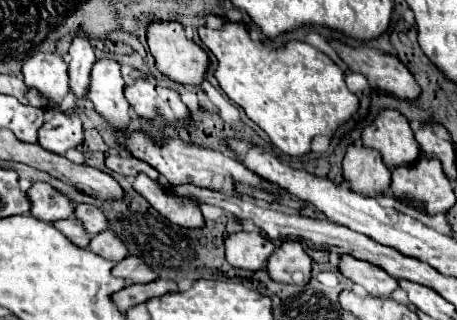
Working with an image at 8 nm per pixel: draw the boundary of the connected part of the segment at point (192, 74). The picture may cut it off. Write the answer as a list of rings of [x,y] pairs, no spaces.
[[[151,20],[149,26],[147,26],[147,44],[149,44],[149,50],[151,50],[153,58],[155,58],[157,70],[161,74],[169,76],[171,80],[181,82],[181,84],[197,84],[199,86],[201,80],[205,78],[205,70],[209,66],[207,52],[185,36],[185,30],[183,30],[181,22],[175,22],[175,20],[169,20],[169,22]]]

